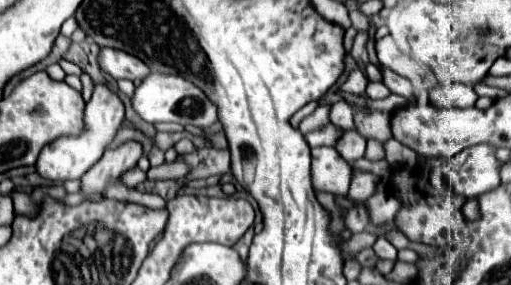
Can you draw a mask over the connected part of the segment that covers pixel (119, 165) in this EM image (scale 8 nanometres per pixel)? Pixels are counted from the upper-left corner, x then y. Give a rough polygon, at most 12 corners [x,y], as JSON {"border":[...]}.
{"border":[[140,143],[108,149],[82,177],[80,193],[102,193],[150,209],[164,208],[159,195],[128,191],[122,175],[134,169]]}

